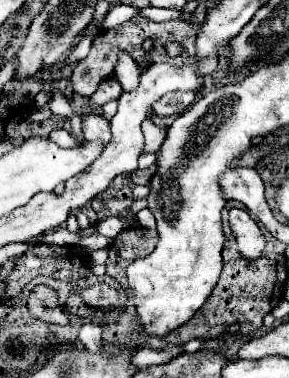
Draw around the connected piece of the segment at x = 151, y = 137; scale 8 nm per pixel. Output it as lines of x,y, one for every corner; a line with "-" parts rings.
151,120
143,122
143,134
145,134
145,148
143,154
151,154
157,152
157,148
163,144
165,140
165,128
159,128
157,124
153,124

